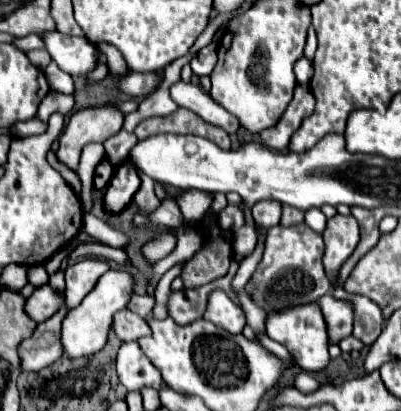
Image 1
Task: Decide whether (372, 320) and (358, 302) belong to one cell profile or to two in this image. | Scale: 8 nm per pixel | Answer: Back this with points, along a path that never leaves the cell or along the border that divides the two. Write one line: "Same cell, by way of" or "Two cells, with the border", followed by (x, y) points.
Same cell, by way of (361, 313)

